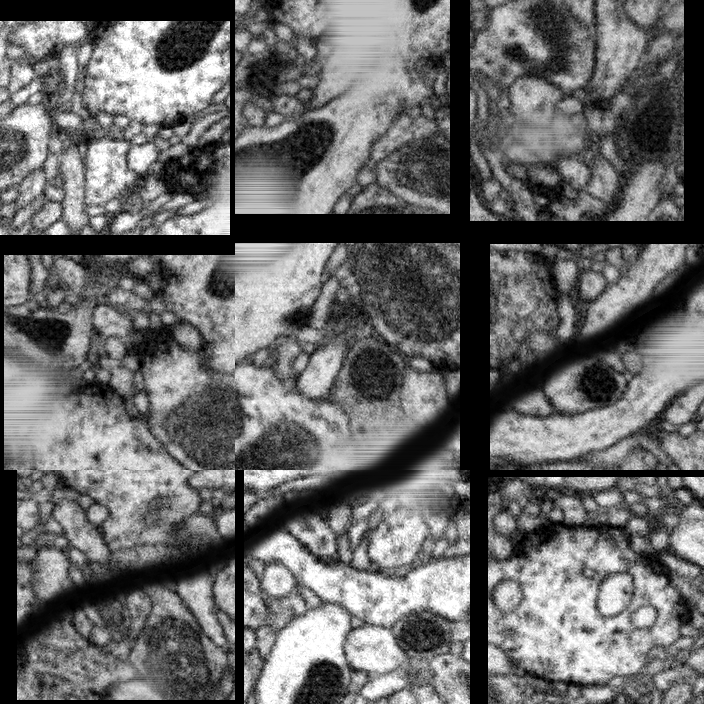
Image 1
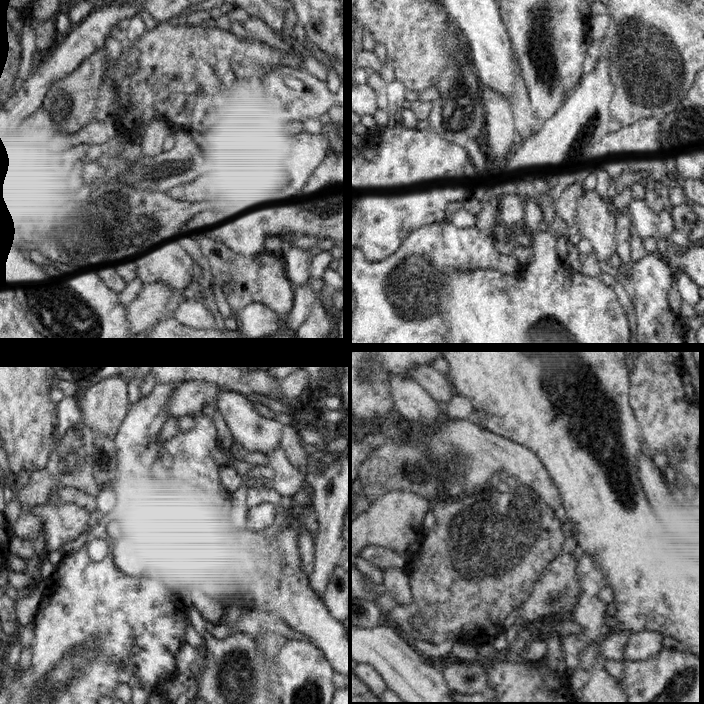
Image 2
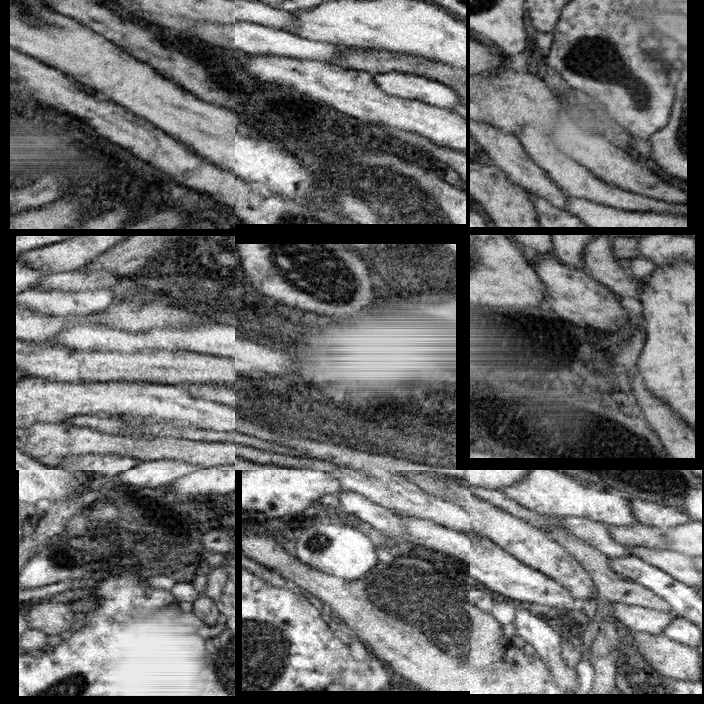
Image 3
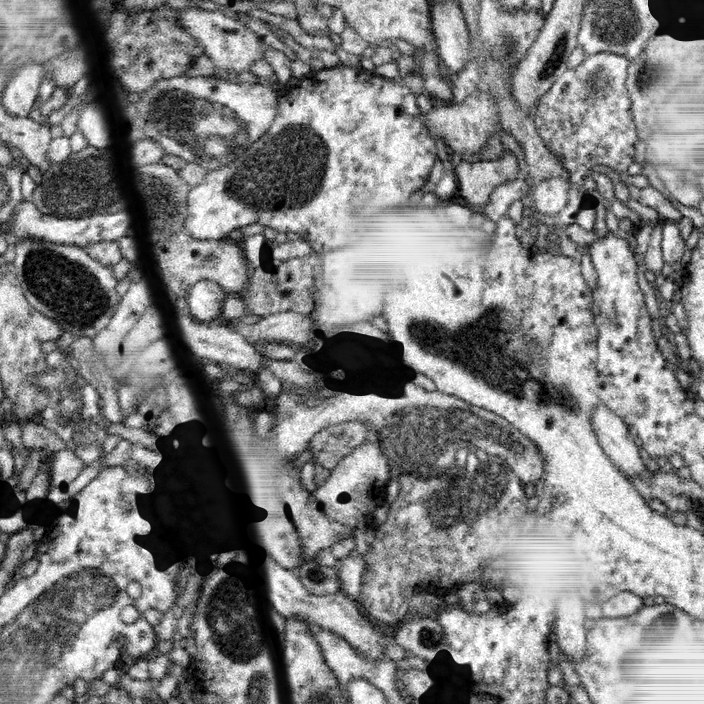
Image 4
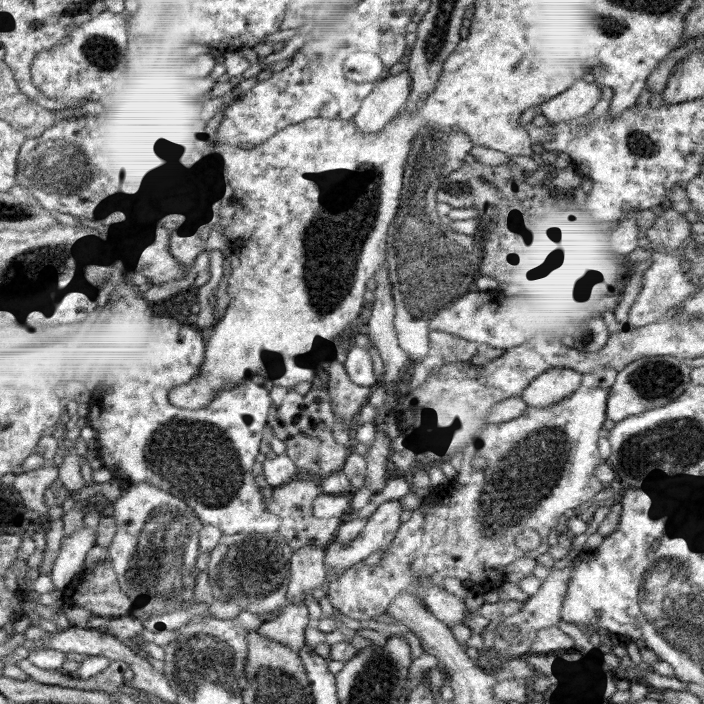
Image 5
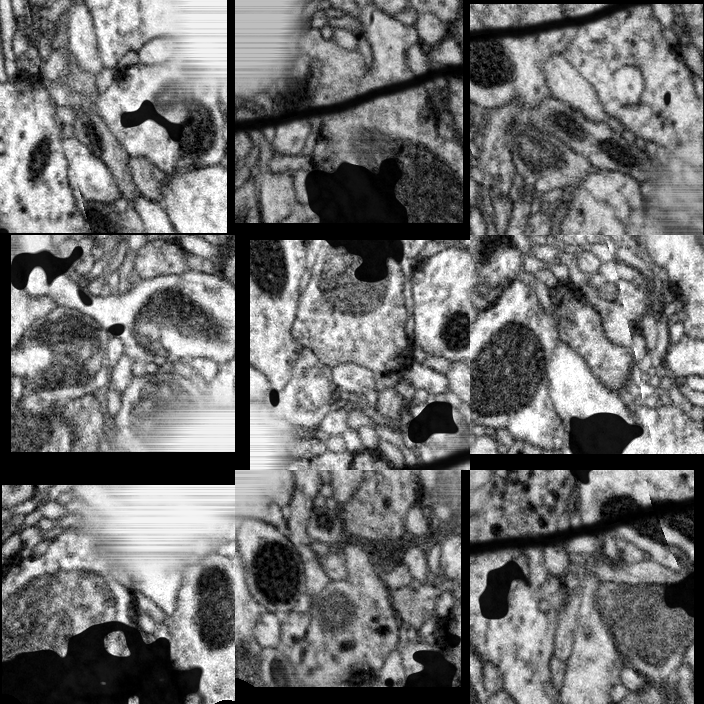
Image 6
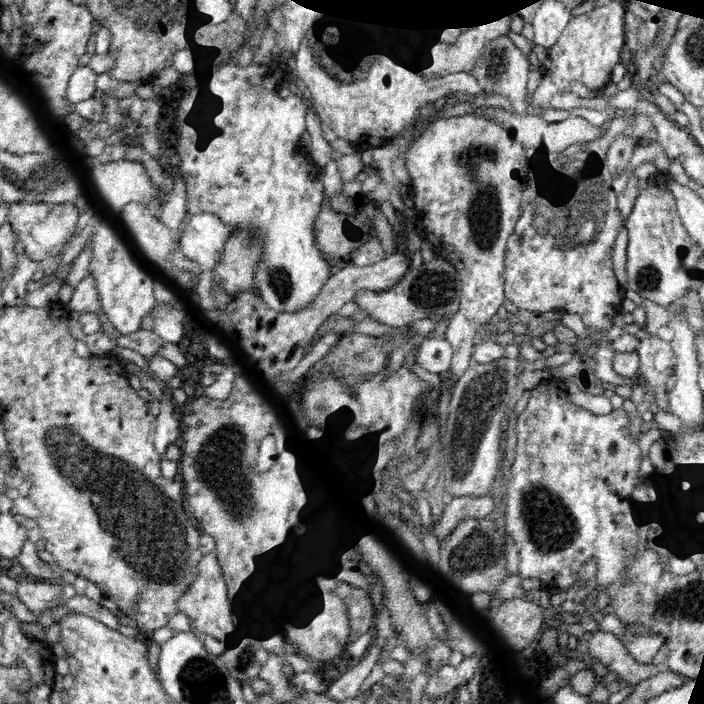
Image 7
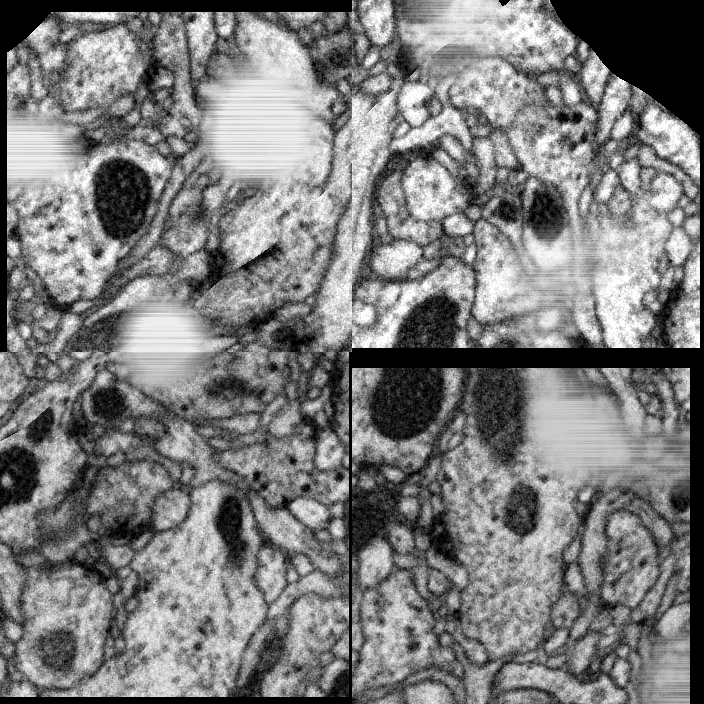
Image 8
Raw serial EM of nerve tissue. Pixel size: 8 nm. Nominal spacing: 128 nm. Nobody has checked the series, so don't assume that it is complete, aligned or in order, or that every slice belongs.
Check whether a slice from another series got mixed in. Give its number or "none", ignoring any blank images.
3

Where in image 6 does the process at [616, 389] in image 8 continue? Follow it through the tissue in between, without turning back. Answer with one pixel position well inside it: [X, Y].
[215, 656]

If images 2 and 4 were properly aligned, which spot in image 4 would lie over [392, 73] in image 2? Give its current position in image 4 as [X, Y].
[349, 22]

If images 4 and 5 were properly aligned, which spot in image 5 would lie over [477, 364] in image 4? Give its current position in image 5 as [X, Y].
[350, 231]

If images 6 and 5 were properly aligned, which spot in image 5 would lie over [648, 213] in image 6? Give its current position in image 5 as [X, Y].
[481, 31]

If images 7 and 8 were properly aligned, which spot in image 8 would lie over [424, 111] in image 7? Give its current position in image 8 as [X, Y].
[23, 559]

